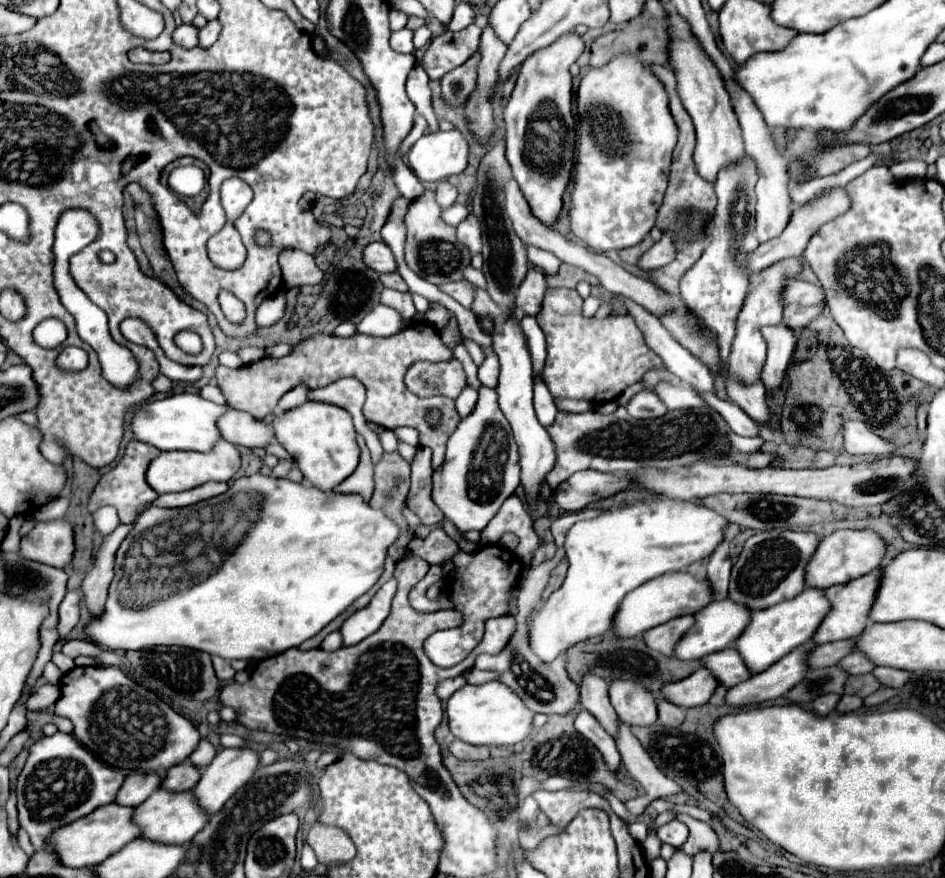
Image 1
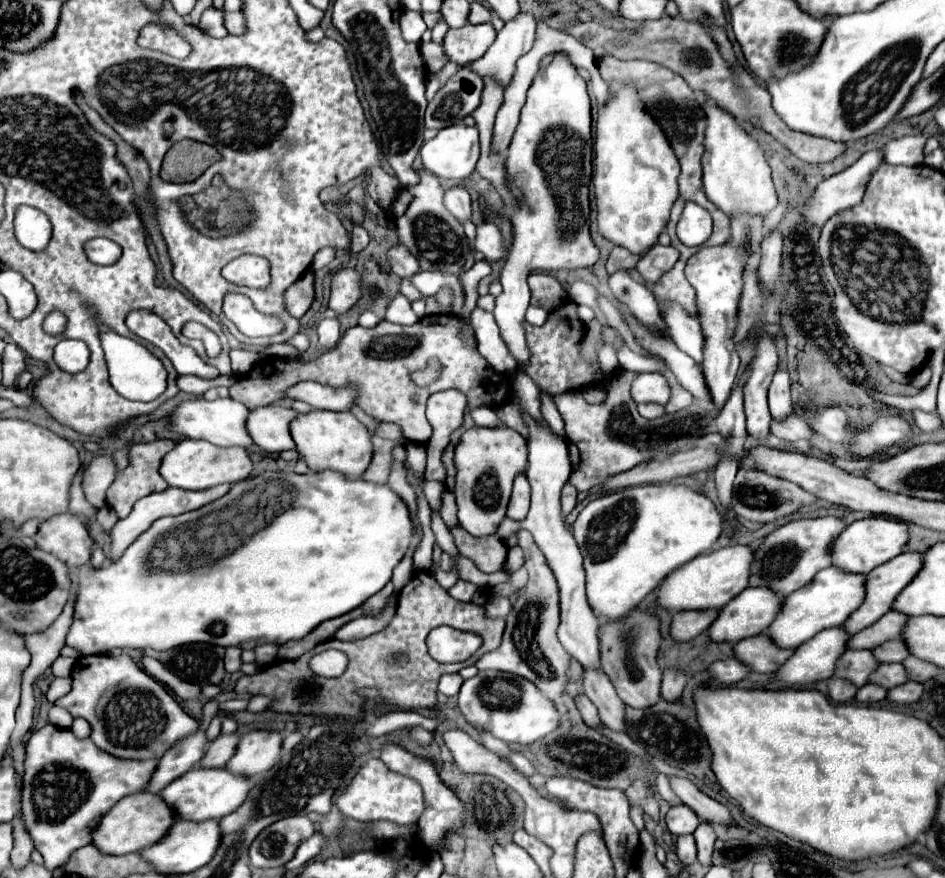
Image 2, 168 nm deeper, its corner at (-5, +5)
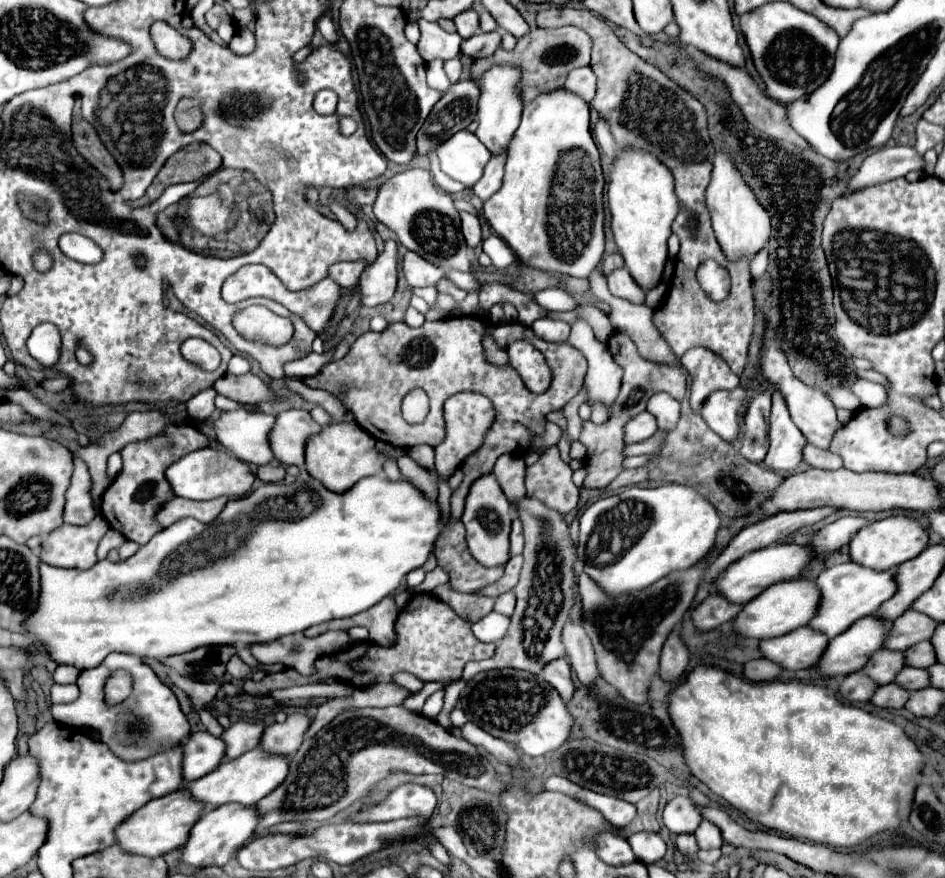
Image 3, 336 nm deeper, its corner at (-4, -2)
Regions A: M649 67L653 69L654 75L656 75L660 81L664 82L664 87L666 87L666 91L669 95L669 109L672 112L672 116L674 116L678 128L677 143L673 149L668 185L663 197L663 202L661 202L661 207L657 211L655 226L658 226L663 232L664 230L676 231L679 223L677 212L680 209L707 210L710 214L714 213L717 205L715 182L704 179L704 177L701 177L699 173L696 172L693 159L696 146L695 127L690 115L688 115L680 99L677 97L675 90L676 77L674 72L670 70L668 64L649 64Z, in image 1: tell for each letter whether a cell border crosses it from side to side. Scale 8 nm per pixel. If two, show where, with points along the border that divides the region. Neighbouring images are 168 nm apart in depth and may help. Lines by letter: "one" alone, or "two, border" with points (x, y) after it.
A: one

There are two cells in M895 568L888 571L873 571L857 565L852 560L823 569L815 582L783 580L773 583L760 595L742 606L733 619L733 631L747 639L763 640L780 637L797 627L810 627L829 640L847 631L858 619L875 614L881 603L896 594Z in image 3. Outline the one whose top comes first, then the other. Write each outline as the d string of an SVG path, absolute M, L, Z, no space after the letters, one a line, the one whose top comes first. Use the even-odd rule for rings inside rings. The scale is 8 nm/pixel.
M852 560L823 569L815 579L820 593L816 616L812 617L807 627L811 631L820 632L829 640L847 631L858 619L875 614L881 603L896 594L897 585L894 582L895 568L888 571L873 571L868 567L857 565Z
M793 579L773 583L771 587L767 587L760 595L742 606L739 615L733 619L733 631L737 636L747 639L780 637L797 627L807 626L812 617L816 616L819 600L820 593L816 582Z

